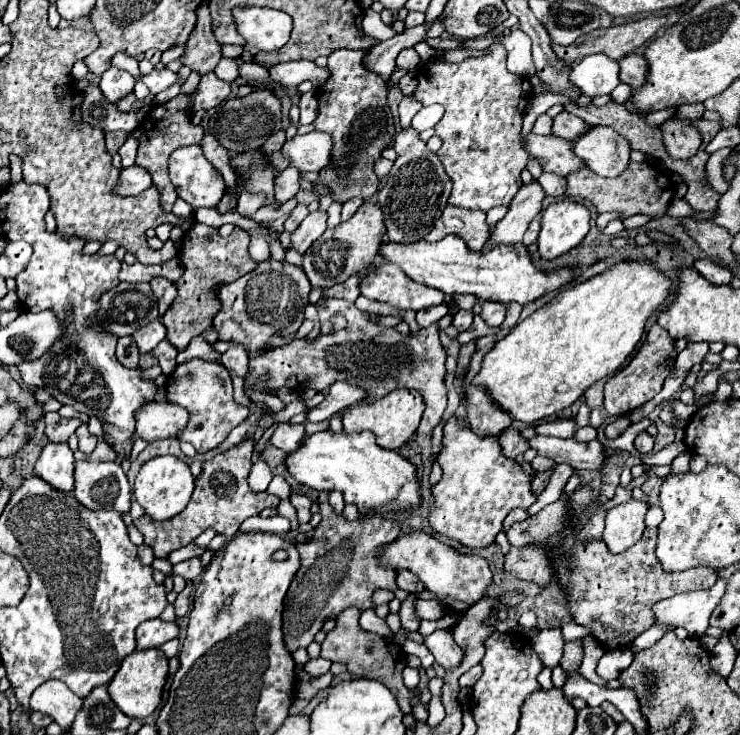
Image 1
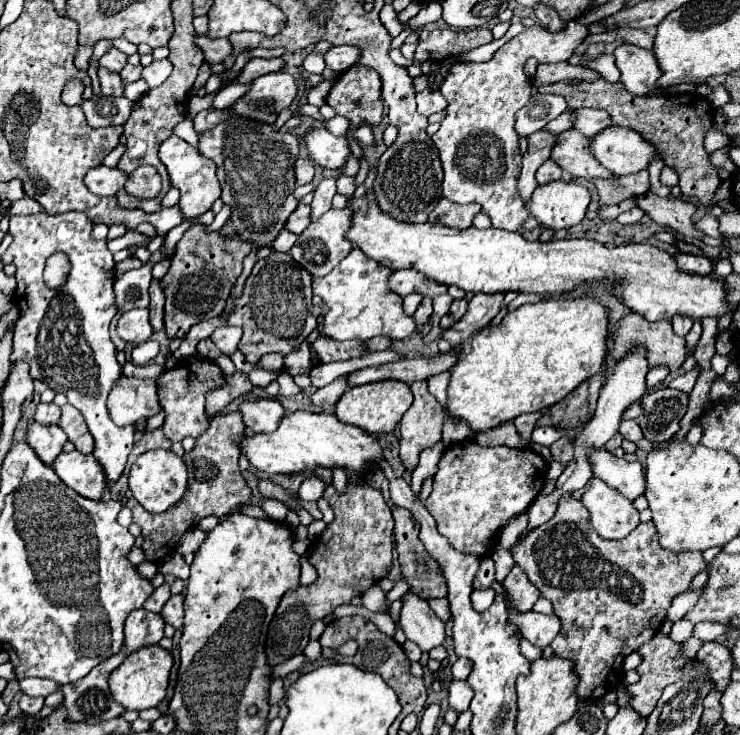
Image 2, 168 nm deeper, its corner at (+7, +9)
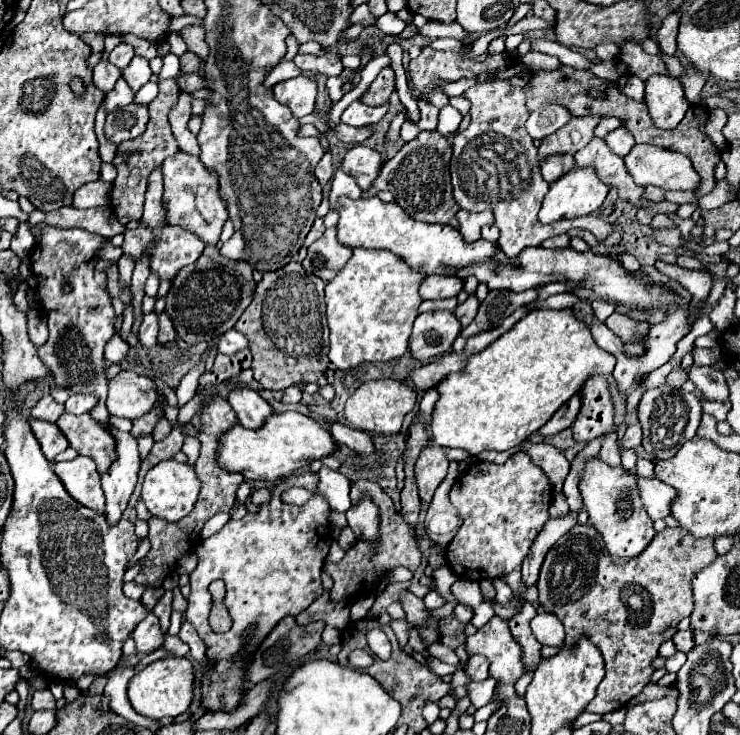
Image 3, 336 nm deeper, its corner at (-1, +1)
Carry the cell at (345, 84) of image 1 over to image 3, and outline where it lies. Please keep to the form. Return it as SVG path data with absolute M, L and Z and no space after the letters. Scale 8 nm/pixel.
M388 66L376 76L370 88L362 94L360 102L372 104L372 106L384 106L390 100L392 92L396 92L396 82L394 82L394 70Z

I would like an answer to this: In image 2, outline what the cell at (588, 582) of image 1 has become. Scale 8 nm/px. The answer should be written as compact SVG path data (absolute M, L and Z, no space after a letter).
M570 494L560 500L552 520L532 530L526 538L512 546L512 554L516 564L526 572L528 580L540 590L540 596L552 602L554 614L562 622L562 630L552 640L550 648L556 656L572 658L576 662L574 670L580 676L578 696L582 700L602 698L622 682L624 658L648 642L652 634L660 632L662 620L666 618L672 600L686 592L694 576L706 568L702 552L664 550L658 544L654 522L638 524L638 528L624 540L602 540L596 530L592 530L588 510Z

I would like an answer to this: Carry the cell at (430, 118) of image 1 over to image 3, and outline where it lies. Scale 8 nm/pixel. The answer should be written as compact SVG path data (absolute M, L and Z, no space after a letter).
M446 104L446 106L442 106L440 112L438 112L438 128L436 128L436 130L438 130L442 136L448 136L450 132L456 132L456 128L458 128L460 122L462 122L462 114L460 114L454 106Z

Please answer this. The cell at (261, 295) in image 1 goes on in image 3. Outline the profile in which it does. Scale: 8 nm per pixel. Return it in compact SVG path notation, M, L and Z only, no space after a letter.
M288 262L288 266L264 272L264 278L256 286L254 300L240 316L236 330L248 338L252 352L254 380L262 388L282 390L294 382L326 384L324 370L328 362L328 324L324 322L324 282L306 272L302 264Z

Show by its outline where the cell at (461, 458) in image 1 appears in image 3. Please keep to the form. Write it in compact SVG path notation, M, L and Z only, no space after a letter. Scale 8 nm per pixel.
M518 452L512 458L508 458L504 464L494 464L484 460L470 462L464 474L452 486L450 502L462 516L462 526L458 528L456 536L446 548L446 562L450 570L458 578L468 578L474 582L486 578L494 580L508 574L510 570L520 570L522 560L532 546L532 538L536 538L540 526L544 524L544 518L548 518L548 508L552 502L552 484L548 476L530 462L528 454Z

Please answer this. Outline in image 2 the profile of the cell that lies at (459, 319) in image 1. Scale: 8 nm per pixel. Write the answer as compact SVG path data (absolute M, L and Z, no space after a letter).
M462 298L462 300L454 300L450 312L440 320L440 328L446 330L446 328L452 326L454 322L458 322L458 320L466 314L466 310L468 310L468 300L466 300L466 298Z

